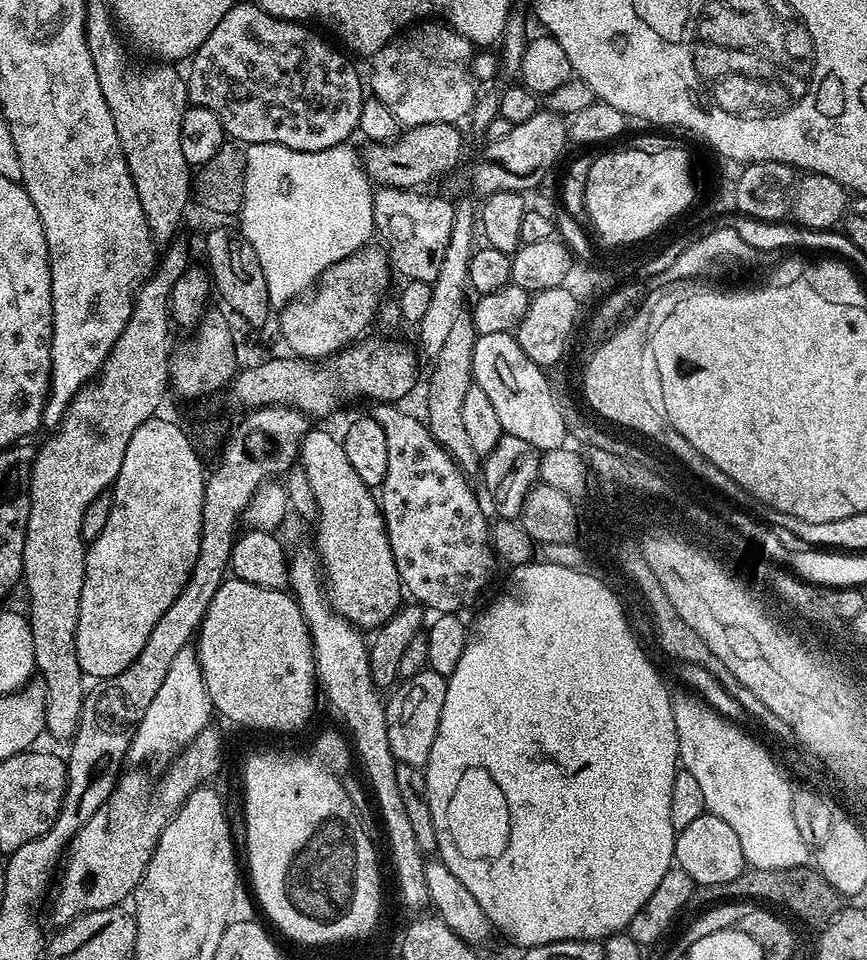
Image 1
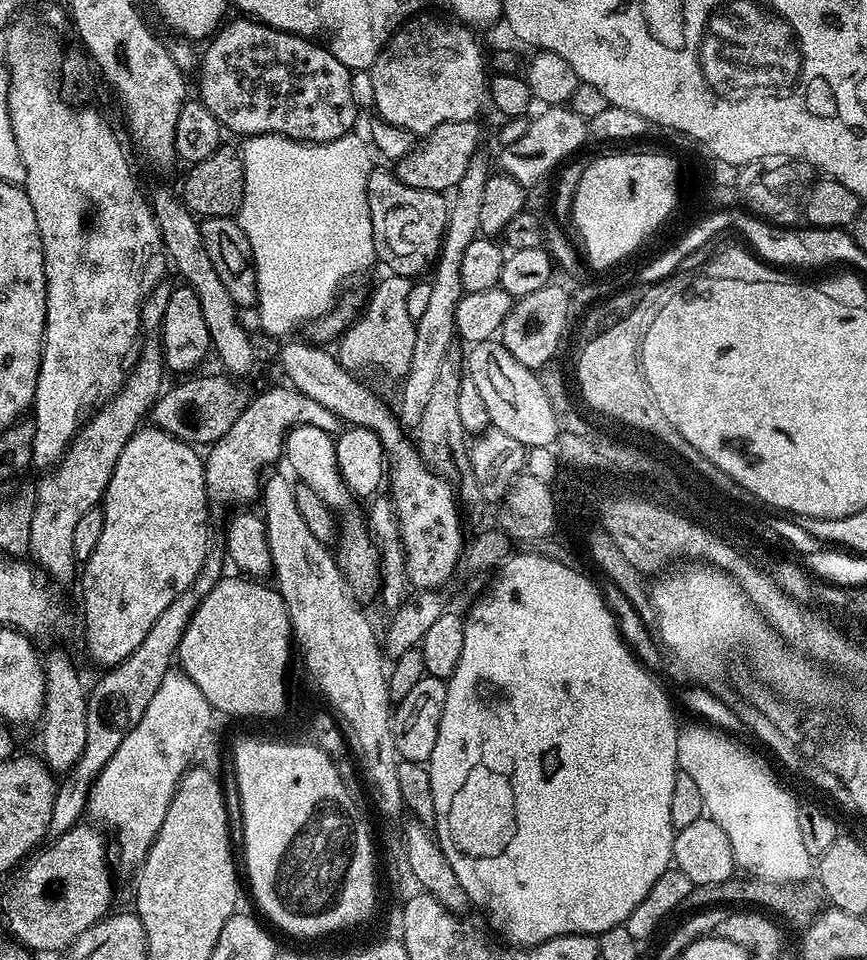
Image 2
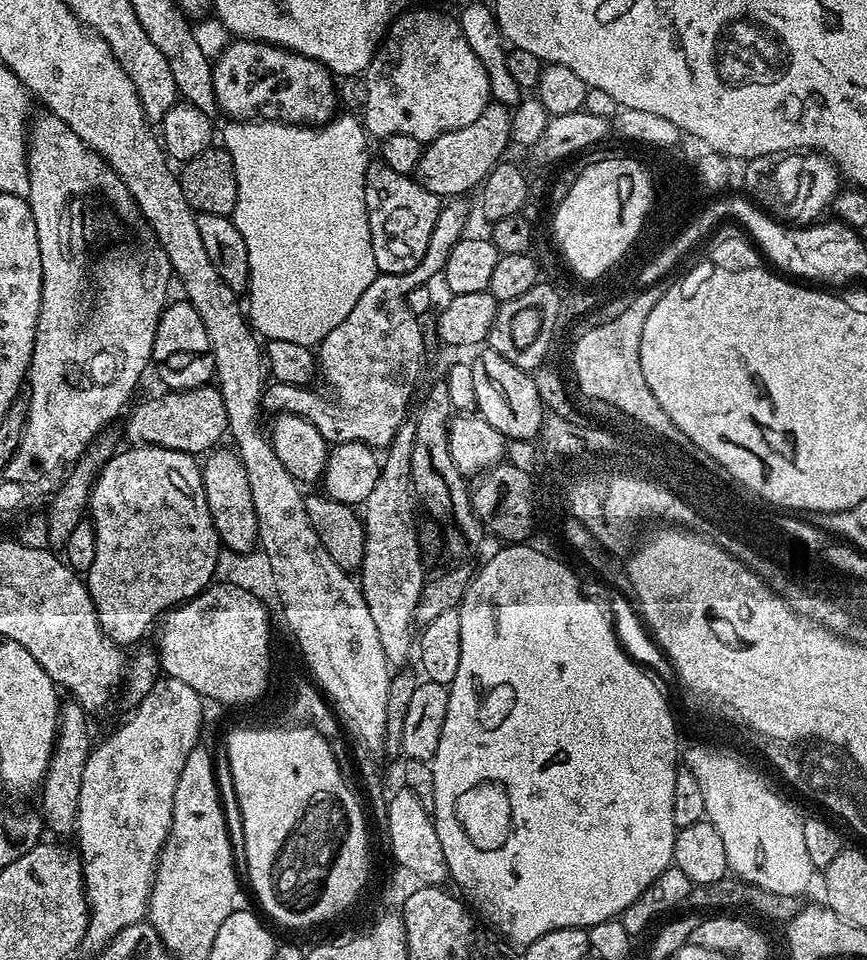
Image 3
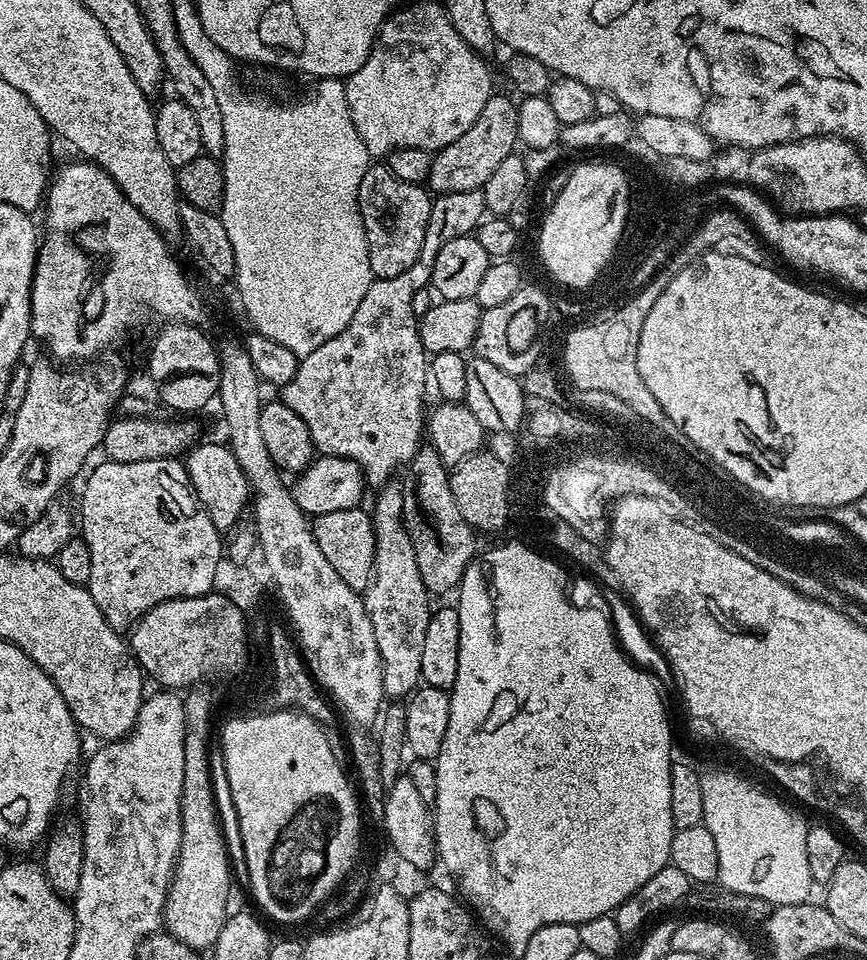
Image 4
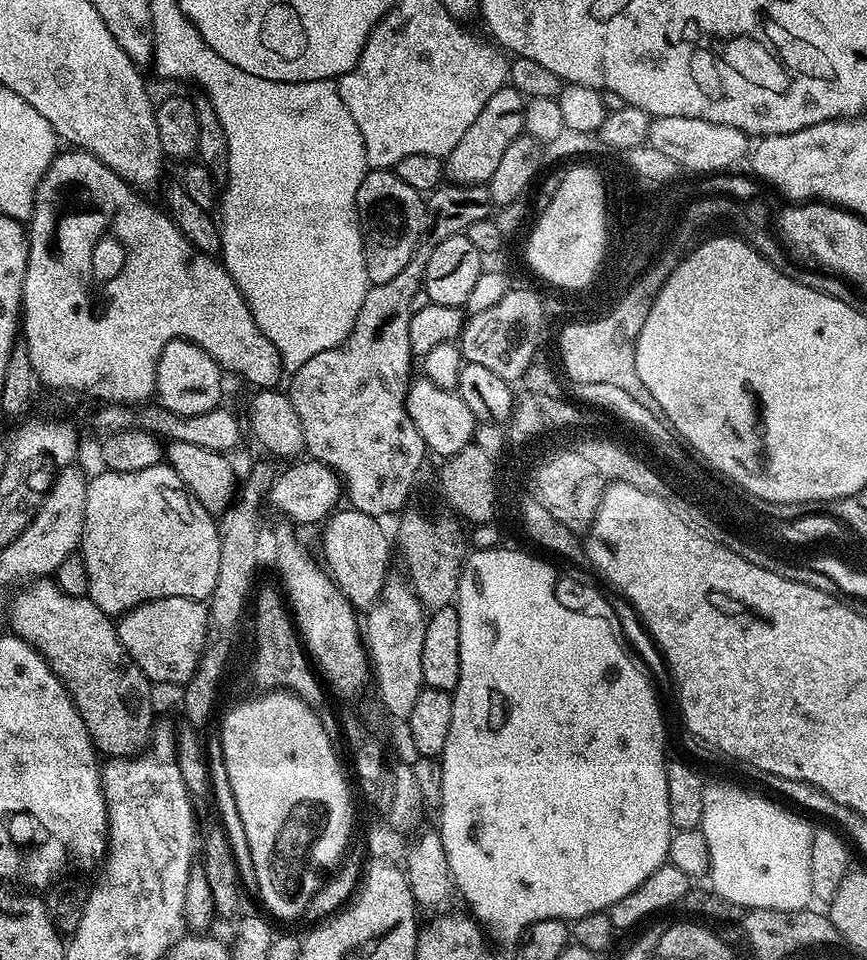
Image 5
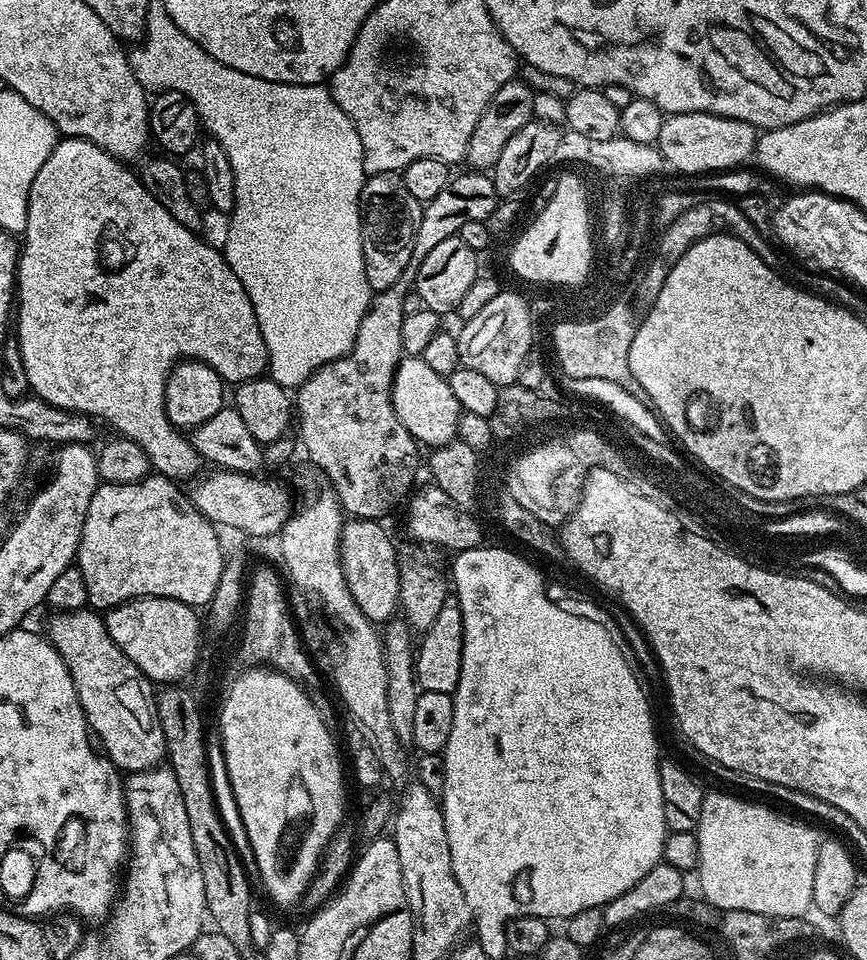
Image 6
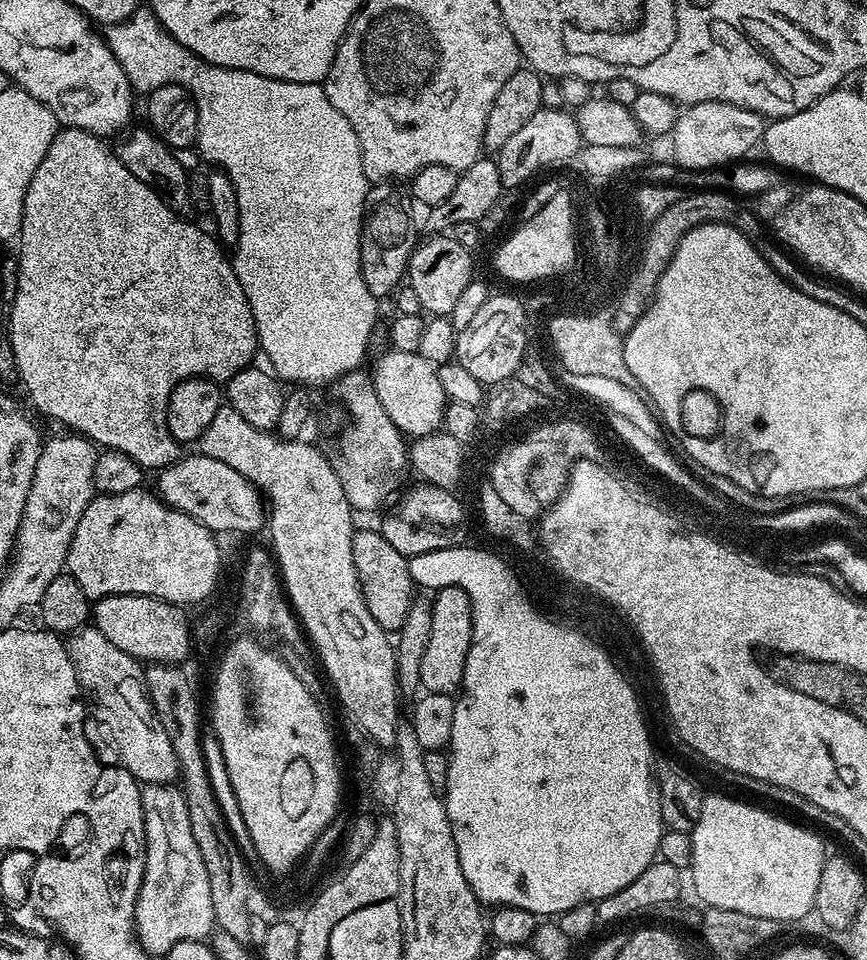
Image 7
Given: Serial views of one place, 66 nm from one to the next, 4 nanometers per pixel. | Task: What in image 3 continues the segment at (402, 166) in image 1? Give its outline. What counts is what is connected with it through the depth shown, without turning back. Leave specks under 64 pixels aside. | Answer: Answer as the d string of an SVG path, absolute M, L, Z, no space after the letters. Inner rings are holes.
M489 102L478 122L462 126L458 130L443 132L438 138L424 144L424 152L418 158L414 179L426 190L441 198L460 198L484 183L495 164L501 163L501 156L511 138L512 112L501 104Z

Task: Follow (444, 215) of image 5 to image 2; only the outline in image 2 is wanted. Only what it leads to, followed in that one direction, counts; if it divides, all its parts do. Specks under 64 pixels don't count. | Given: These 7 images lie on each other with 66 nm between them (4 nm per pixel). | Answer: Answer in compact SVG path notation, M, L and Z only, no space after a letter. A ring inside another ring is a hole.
M388 274L385 277L369 294L368 301L362 304L359 315L344 329L335 345L337 348L334 348L334 355L340 365L353 374L361 374L367 368L373 368L374 371L400 382L408 375L410 358L414 358L416 321L410 318L410 310L406 307L406 298L413 281L407 276ZM291 386L285 388L268 388L245 403L242 414L207 449L204 461L204 485L208 495L208 503L213 509L224 508L227 504L244 506L247 500L257 499L262 488L260 467L272 464L284 454L284 439L288 432L298 426L318 426L318 430L335 433L338 418L326 406L314 402L306 394L296 391Z

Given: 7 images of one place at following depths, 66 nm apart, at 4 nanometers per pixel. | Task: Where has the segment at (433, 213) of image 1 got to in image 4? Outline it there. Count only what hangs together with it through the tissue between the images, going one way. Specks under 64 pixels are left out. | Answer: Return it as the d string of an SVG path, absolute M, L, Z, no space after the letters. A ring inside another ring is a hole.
M382 162L371 163L358 186L358 206L370 254L370 270L377 280L394 278L418 258L430 222L433 197L427 187L402 182Z

